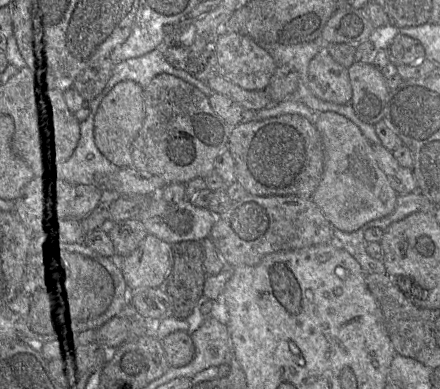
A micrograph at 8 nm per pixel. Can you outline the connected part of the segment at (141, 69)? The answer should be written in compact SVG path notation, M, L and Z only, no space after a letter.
M157 48L146 55L130 58L115 65L104 90L95 99L86 103L90 109L88 116L96 114L103 97L117 83L125 80L132 80L144 89L155 76L162 73L170 74L186 81L198 88L208 97L213 93L213 90L210 89L206 82L198 80L184 69L177 69L170 65L166 61L161 48Z

